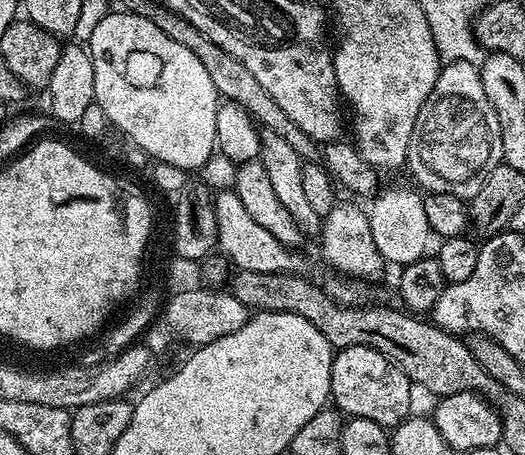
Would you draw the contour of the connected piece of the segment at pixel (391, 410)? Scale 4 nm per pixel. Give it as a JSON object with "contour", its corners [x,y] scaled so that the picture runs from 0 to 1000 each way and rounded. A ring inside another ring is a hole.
{"contour":[[[695,758],[638,769],[629,815],[629,859],[630,888],[665,919],[688,916],[733,938],[752,938],[775,925],[787,905],[785,835],[737,780]]]}

